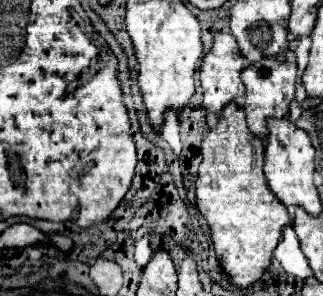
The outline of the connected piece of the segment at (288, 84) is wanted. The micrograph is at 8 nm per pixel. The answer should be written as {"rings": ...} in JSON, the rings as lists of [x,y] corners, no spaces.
{"rings":[[[262,58],[256,64],[250,64],[242,70],[242,82],[246,86],[246,104],[244,114],[252,134],[266,136],[266,118],[284,118],[288,114],[288,106],[294,98],[294,84],[300,74],[298,64],[292,62],[278,62],[272,58]]]}

